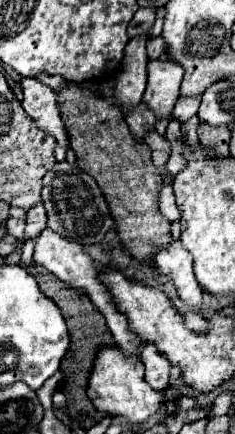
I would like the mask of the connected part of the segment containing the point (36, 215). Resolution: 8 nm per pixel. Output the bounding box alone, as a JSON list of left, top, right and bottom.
[24,205,46,239]

